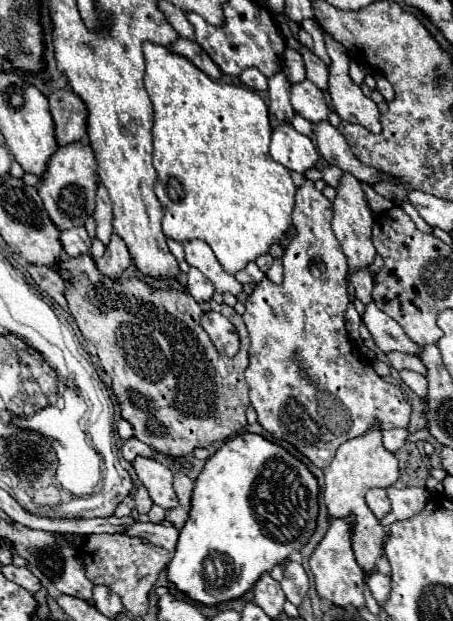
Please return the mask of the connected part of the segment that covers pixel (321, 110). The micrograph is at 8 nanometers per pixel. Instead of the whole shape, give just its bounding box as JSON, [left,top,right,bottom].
[290,81,330,123]

